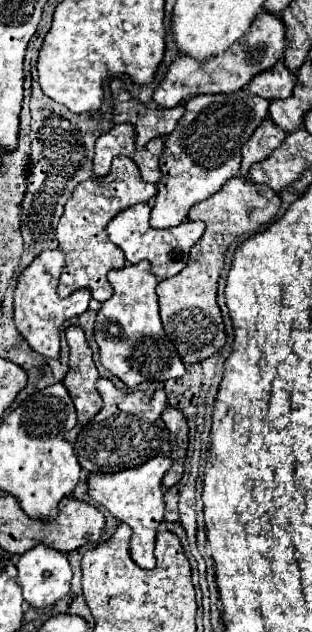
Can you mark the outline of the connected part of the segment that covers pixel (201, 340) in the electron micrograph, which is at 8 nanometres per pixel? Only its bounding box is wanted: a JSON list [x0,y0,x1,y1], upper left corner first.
[157,176,281,364]

